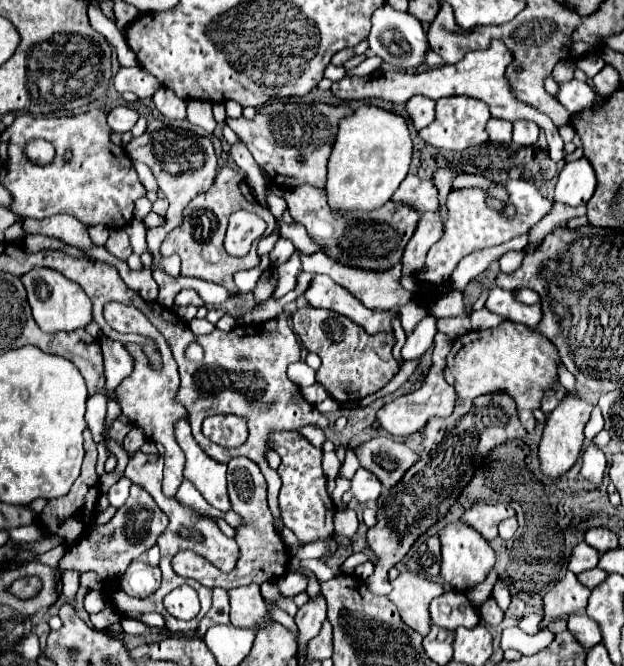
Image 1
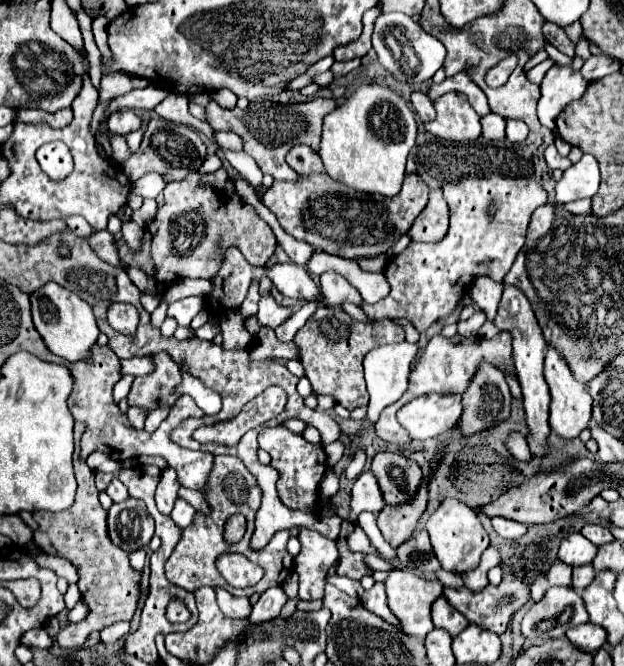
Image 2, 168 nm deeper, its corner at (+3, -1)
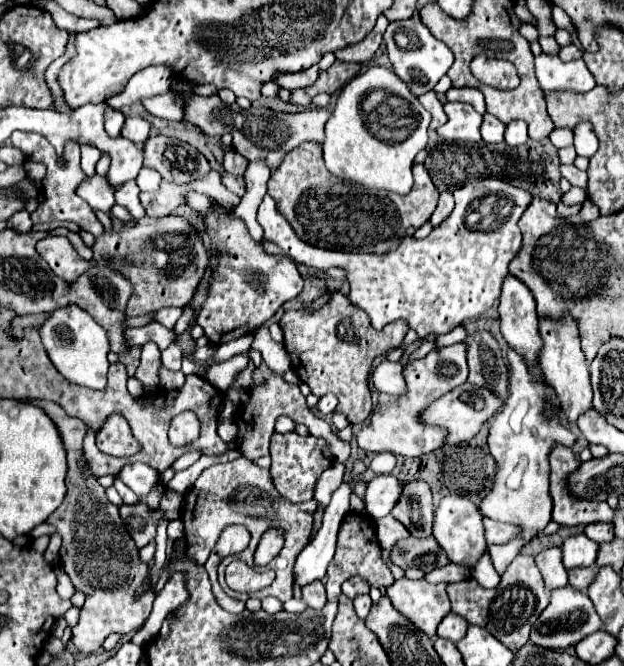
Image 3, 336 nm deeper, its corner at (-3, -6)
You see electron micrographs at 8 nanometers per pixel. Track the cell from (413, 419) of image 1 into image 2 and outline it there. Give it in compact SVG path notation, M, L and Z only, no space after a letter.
M425 394L397 412L399 424L409 432L413 440L433 438L455 428L461 416L461 396L451 394Z

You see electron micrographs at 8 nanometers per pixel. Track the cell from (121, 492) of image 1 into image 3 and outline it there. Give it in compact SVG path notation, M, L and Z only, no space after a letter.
M115 479L115 489L119 491L123 503L137 503L137 501L139 501L139 497L137 497L121 479Z

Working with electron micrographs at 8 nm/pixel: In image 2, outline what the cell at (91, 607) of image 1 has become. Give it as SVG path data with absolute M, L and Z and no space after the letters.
M79 600L75 608L69 612L69 622L81 622L87 618L87 614L89 614L89 606L83 600Z

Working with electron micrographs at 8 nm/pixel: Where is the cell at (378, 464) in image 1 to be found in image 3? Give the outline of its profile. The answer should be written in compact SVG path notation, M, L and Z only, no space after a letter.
M411 481L403 489L403 497L393 509L393 517L401 521L413 537L429 537L433 527L433 499L425 481Z

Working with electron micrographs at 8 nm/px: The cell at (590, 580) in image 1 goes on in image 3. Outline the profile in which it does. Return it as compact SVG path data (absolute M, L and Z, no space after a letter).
M577 567L577 569L569 569L569 585L579 589L579 591L587 591L589 583L595 579L595 567Z

